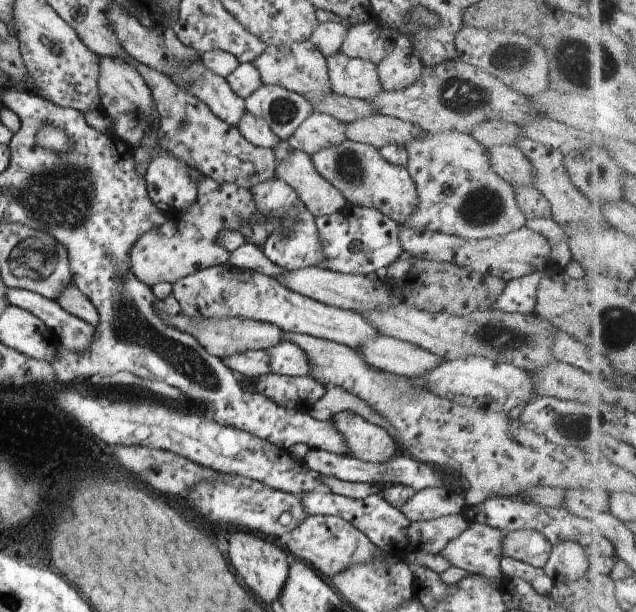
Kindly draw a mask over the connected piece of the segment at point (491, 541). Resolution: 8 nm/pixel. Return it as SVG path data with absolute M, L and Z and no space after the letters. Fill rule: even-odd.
M470 522L469 527L452 539L440 554L448 566L490 580L502 578L501 560L504 556L501 552L505 533L479 522Z

